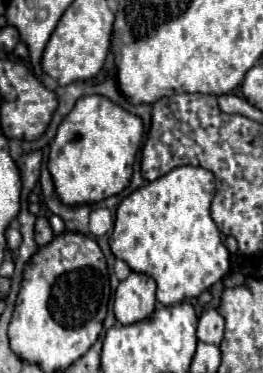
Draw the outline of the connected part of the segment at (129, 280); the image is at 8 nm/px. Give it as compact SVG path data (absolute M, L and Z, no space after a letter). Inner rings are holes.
M130 273L114 293L114 313L122 325L132 325L156 309L156 281L144 273Z

